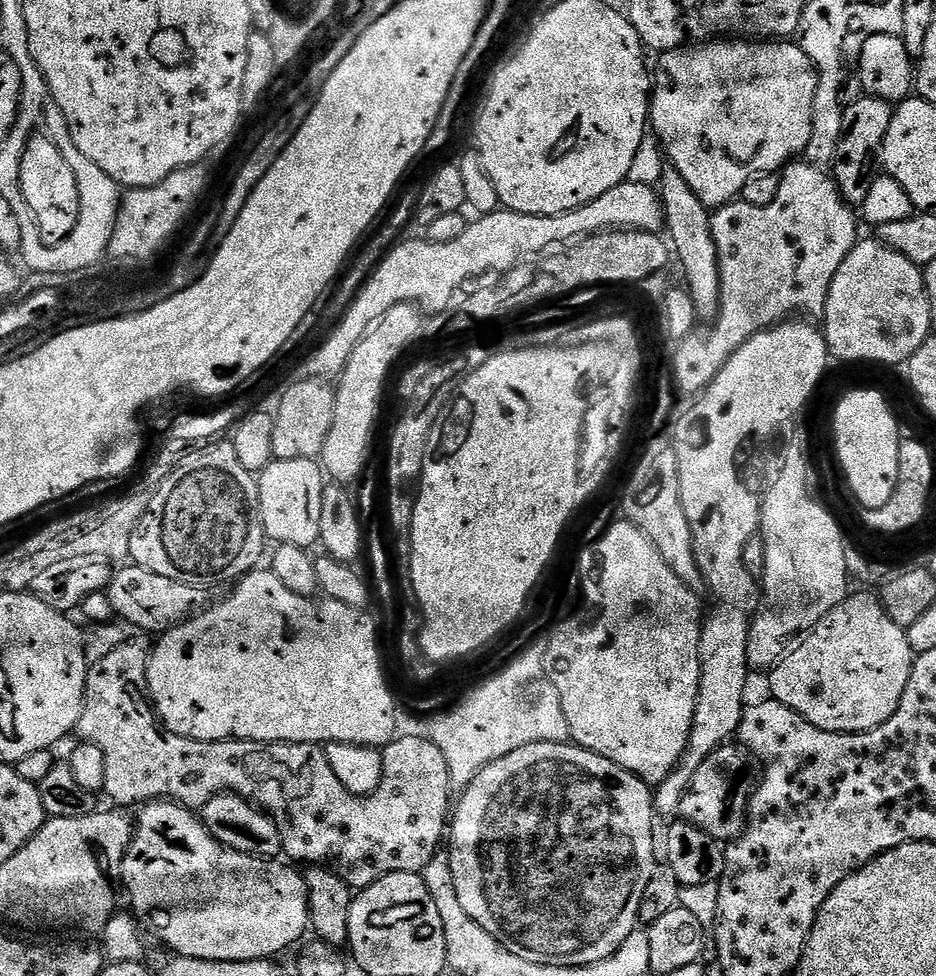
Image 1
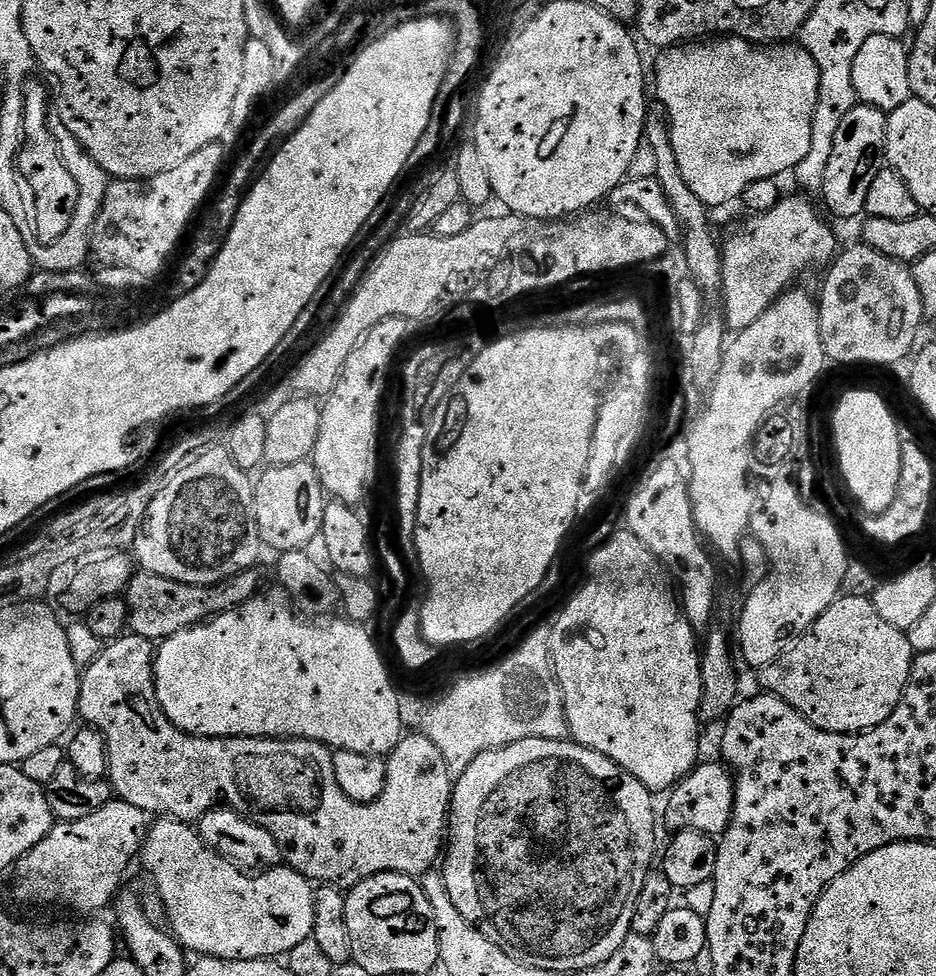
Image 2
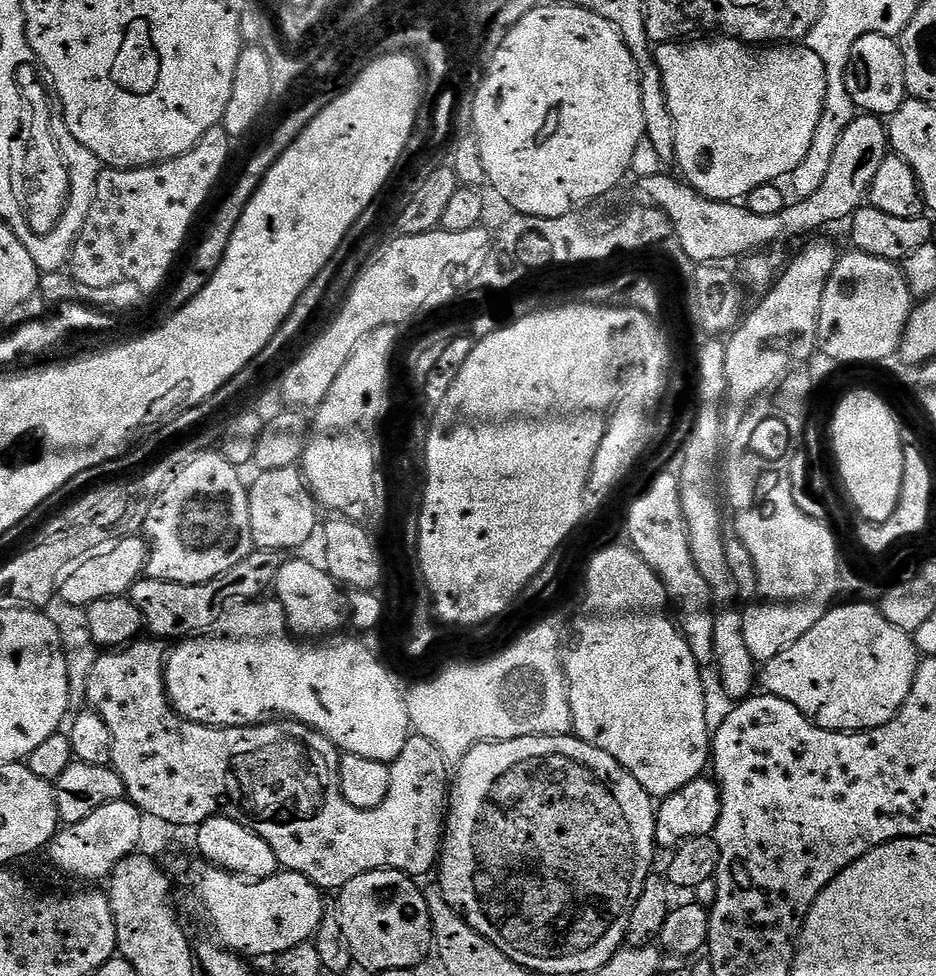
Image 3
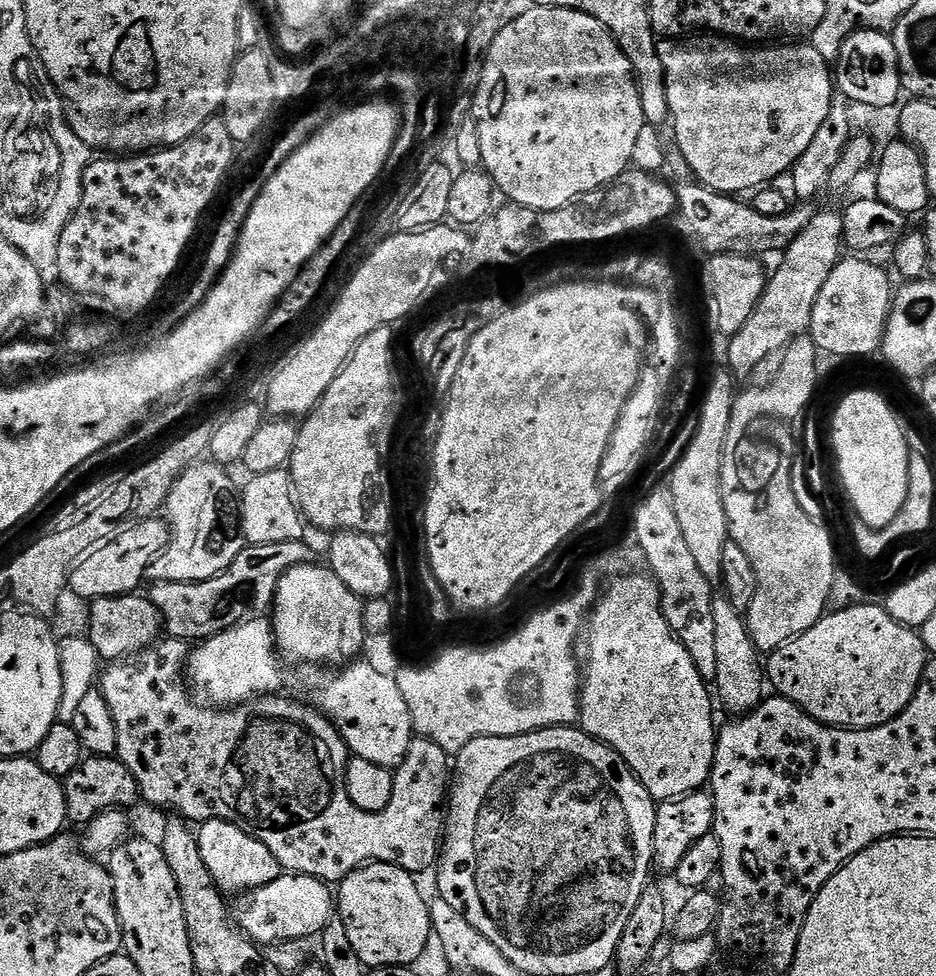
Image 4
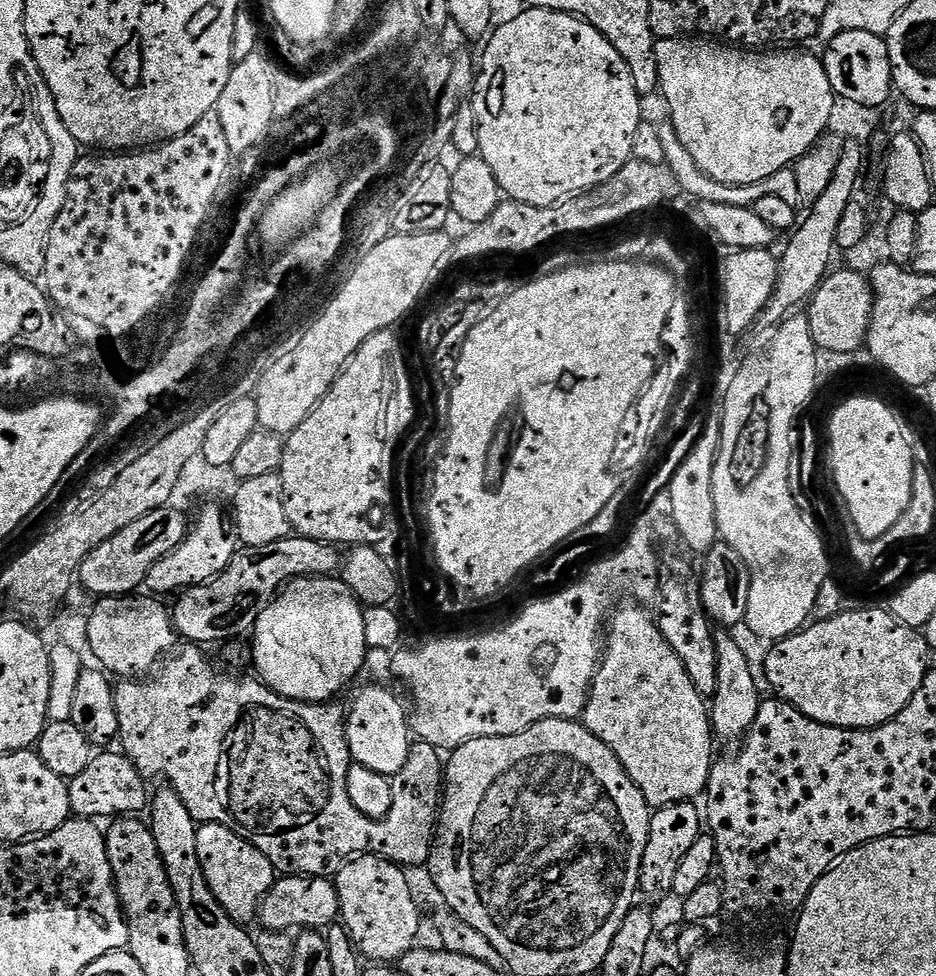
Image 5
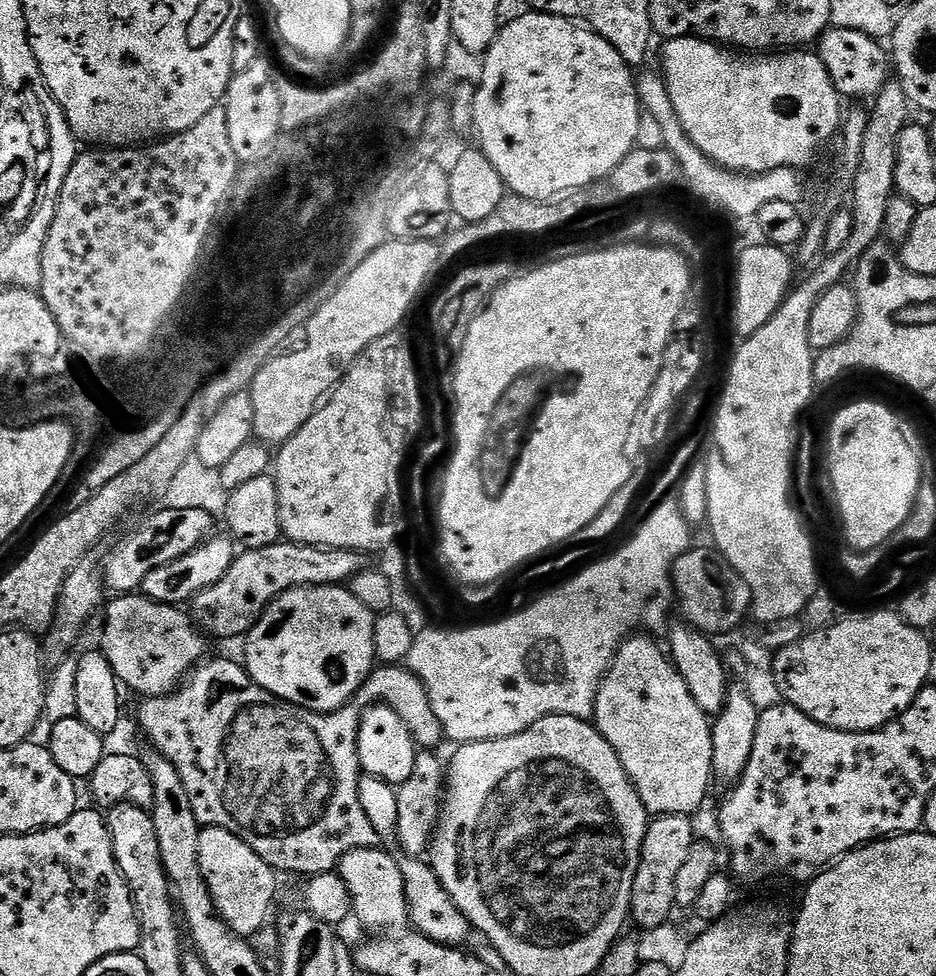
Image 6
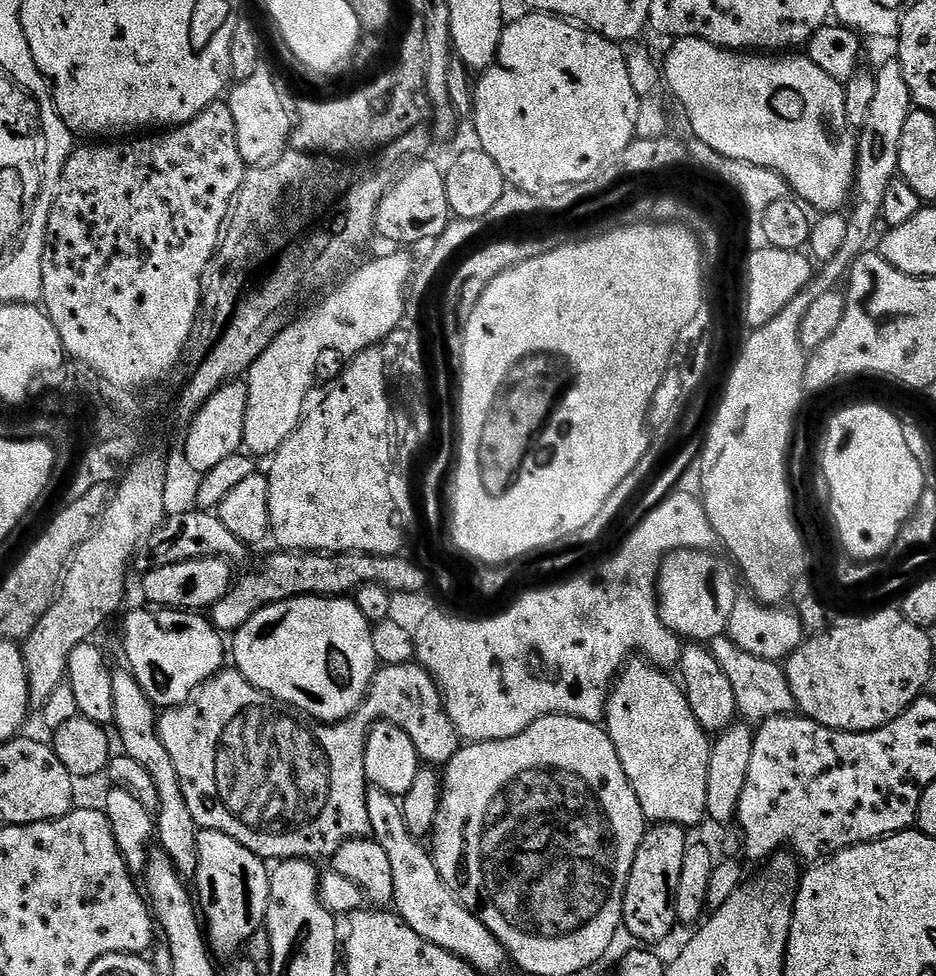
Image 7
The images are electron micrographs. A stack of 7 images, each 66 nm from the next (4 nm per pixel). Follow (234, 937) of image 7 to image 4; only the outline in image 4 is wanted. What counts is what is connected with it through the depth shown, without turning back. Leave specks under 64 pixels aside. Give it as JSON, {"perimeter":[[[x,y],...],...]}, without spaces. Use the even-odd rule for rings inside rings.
{"perimeter":[[[218,819],[205,820],[199,828],[195,838],[198,850],[202,850],[202,862],[206,862],[206,870],[210,870],[221,892],[247,894],[253,892],[255,888],[274,882],[282,874],[278,858],[274,858],[274,854],[270,854],[270,850],[266,850],[266,846],[262,846],[258,838],[246,834],[246,830]]]}

